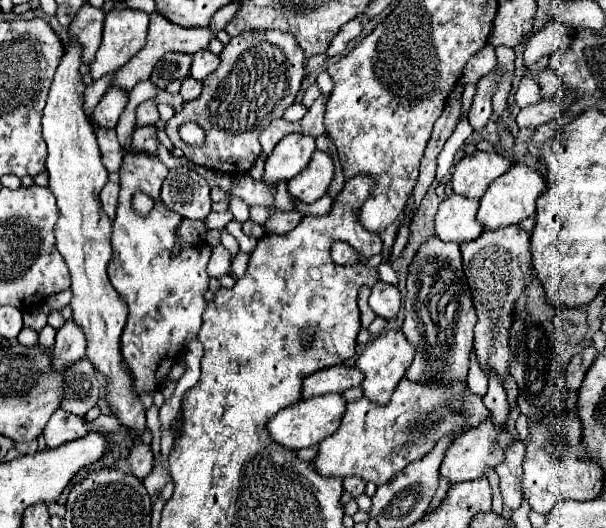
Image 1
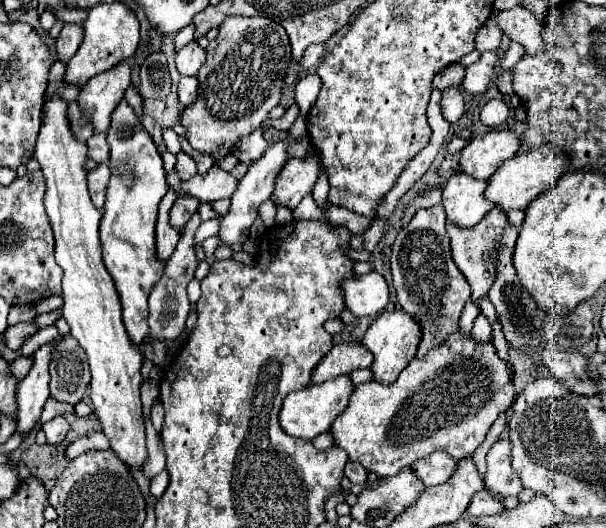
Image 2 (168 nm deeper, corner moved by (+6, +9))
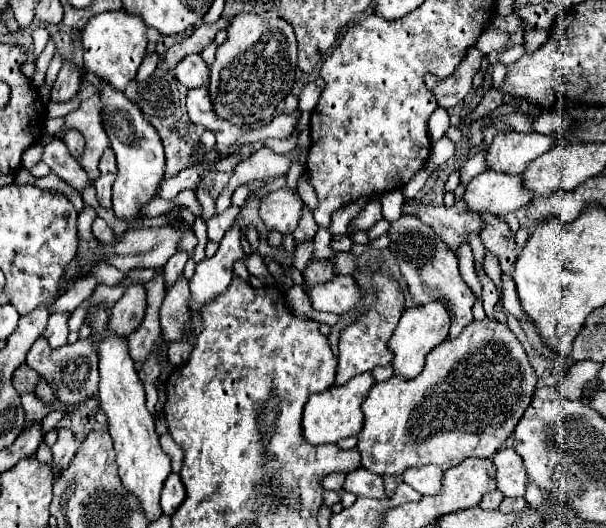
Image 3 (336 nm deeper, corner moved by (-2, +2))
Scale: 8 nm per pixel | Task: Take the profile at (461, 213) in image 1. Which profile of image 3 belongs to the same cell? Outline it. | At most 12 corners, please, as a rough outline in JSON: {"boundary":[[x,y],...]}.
{"boundary":[[485,170],[463,198],[501,216],[531,202],[521,174]]}

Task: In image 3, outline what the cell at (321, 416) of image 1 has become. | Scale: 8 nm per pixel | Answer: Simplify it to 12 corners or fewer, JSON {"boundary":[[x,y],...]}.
{"boundary":[[365,372],[311,394],[303,436],[329,444],[357,436],[373,384]]}

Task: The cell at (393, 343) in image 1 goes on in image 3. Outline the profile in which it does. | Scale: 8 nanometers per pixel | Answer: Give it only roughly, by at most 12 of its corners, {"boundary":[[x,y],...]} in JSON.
{"boundary":[[441,300],[407,308],[389,340],[395,374],[419,376],[447,338]]}

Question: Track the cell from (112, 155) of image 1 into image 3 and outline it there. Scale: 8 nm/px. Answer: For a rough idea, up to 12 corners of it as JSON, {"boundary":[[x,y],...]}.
{"boundary":[[107,148],[99,160],[101,174],[115,174],[115,154]]}

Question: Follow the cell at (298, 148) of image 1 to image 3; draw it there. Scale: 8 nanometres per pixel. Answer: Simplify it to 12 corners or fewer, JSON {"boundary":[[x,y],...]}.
{"boundary":[[235,224],[217,254],[197,264],[189,282],[191,318],[183,340],[193,336],[193,314],[227,290],[233,264],[243,260],[243,232]]}

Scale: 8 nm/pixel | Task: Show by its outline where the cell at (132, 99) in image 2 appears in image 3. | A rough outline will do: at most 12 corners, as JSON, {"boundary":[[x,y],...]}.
{"boundary":[[147,54],[135,77],[136,82],[143,82],[157,68],[159,55]]}

